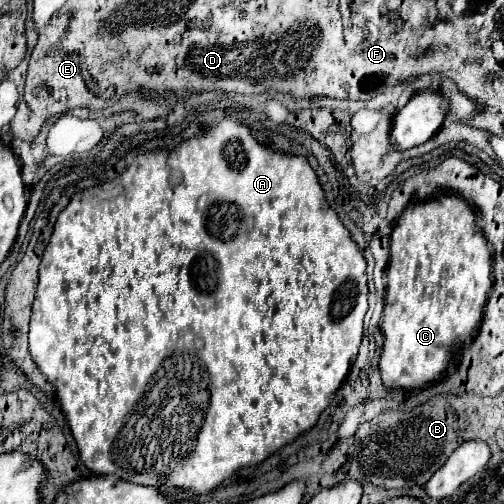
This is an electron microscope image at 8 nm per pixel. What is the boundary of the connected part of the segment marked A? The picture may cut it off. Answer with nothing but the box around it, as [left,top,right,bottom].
[28,118,368,494]

